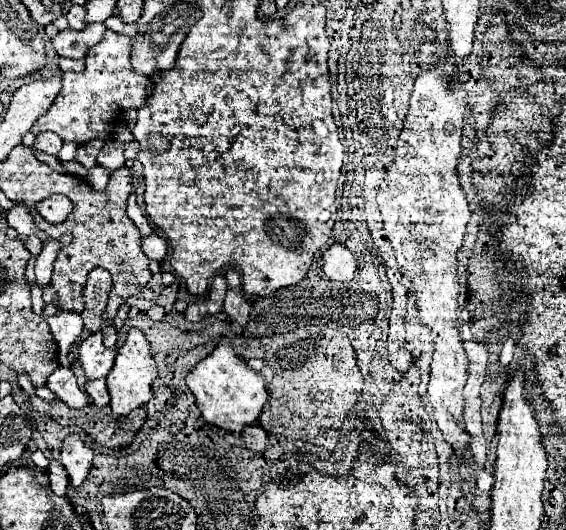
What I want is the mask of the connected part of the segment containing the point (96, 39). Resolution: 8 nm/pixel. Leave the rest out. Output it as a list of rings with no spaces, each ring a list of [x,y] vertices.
[[[90,23],[86,29],[76,31],[76,29],[64,29],[52,39],[52,47],[60,57],[68,59],[84,59],[86,53],[102,41],[104,37],[104,23]]]

